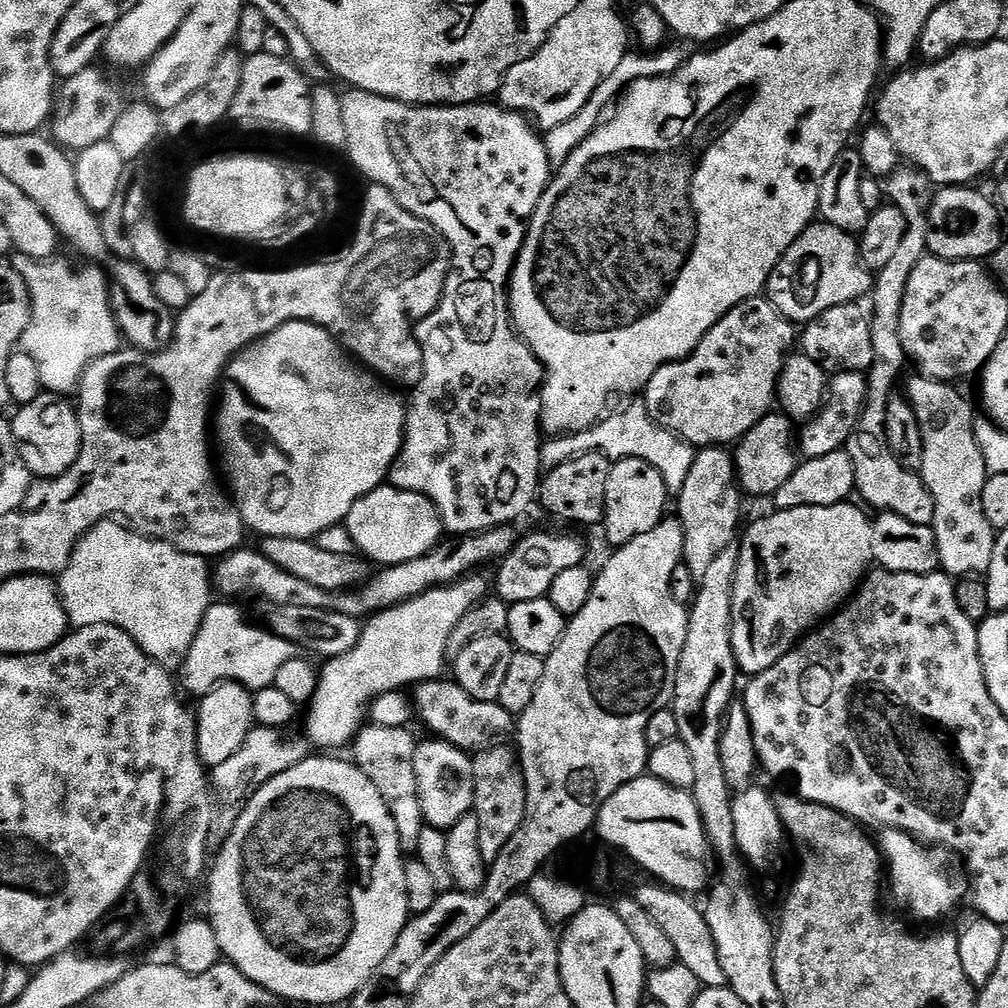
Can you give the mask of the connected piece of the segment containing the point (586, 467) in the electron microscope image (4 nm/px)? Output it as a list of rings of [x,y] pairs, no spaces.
[[[587,452],[572,460],[564,460],[556,467],[547,469],[540,481],[538,504],[552,516],[569,520],[572,524],[599,525],[606,506],[606,478],[610,478],[612,464],[601,452]]]

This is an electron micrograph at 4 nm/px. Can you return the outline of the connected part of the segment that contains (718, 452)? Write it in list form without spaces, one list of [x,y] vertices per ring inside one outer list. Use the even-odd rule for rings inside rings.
[[[713,446],[699,449],[692,457],[690,474],[678,494],[678,519],[684,531],[684,559],[693,576],[706,574],[710,562],[729,547],[732,532],[740,522],[741,489],[736,479],[734,456],[727,447]]]

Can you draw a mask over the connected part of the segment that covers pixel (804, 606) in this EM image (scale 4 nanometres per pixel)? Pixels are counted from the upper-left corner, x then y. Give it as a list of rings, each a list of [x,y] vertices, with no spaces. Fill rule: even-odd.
[[[852,502],[786,508],[773,511],[773,516],[749,526],[744,541],[738,544],[740,557],[732,599],[732,649],[736,655],[736,667],[741,673],[748,672],[749,677],[754,677],[770,670],[774,662],[796,647],[805,633],[815,629],[855,593],[873,563],[872,525],[870,516],[867,516],[869,513],[864,512],[859,512]]]

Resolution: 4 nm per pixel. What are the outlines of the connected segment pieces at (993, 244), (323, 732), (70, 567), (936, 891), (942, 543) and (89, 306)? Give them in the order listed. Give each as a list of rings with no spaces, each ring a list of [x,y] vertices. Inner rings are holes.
[[[944,186],[933,195],[928,210],[928,252],[947,260],[987,261],[1002,243],[1002,213],[972,186]]]
[[[480,574],[461,576],[455,584],[429,588],[406,602],[369,615],[360,629],[358,646],[346,654],[323,661],[318,672],[316,693],[307,705],[307,739],[317,749],[332,750],[343,744],[351,745],[365,727],[372,701],[388,692],[399,692],[426,680],[439,680],[445,675],[446,642],[450,630],[462,622],[471,608],[489,595],[490,584]]]
[[[112,518],[80,537],[71,562],[59,573],[58,587],[73,629],[95,624],[118,626],[150,659],[169,670],[179,669],[190,654],[202,618],[214,600],[205,557],[186,554],[165,540],[141,536]]]
[[[893,828],[883,829],[878,848],[883,859],[892,867],[892,896],[916,920],[940,920],[956,908],[956,888],[948,877],[945,853],[929,850],[918,840]]]
[[[919,374],[910,376],[906,399],[920,427],[922,462],[918,471],[934,502],[930,527],[940,555],[940,568],[953,578],[968,576],[971,572],[987,573],[997,529],[992,528],[990,522],[986,522],[986,514],[982,514],[982,486],[986,486],[990,474],[986,470],[986,458],[982,458],[982,450],[978,450],[974,438],[972,404],[956,389],[959,387],[955,383],[931,380]]]
[[[16,252],[10,263],[12,269],[26,282],[32,299],[32,317],[30,326],[26,326],[24,331],[22,351],[30,354],[30,358],[34,358],[34,363],[38,365],[38,378],[42,378],[44,388],[49,393],[69,394],[68,392],[75,393],[79,389],[80,377],[93,360],[120,351],[122,333],[116,324],[116,313],[113,312],[110,303],[109,281],[106,276],[104,281],[103,274],[96,269],[99,267],[75,268],[74,265],[60,259],[35,260],[26,254]]]

